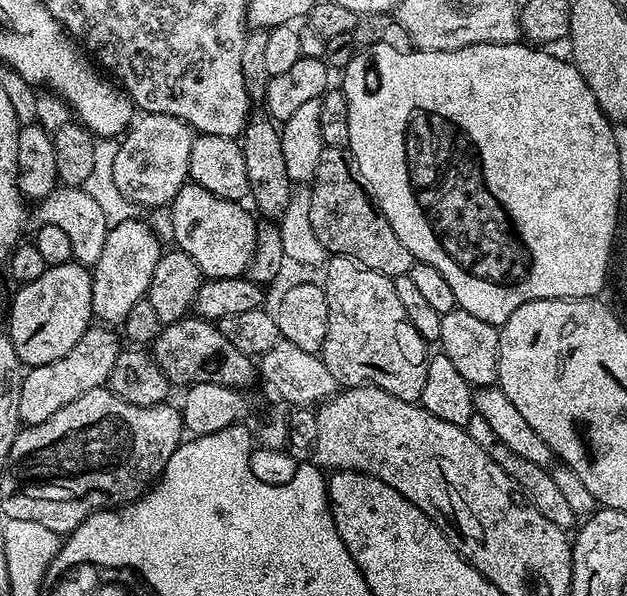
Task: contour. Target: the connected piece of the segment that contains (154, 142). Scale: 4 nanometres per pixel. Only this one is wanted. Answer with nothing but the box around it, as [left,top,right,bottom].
[112,113,194,209]

